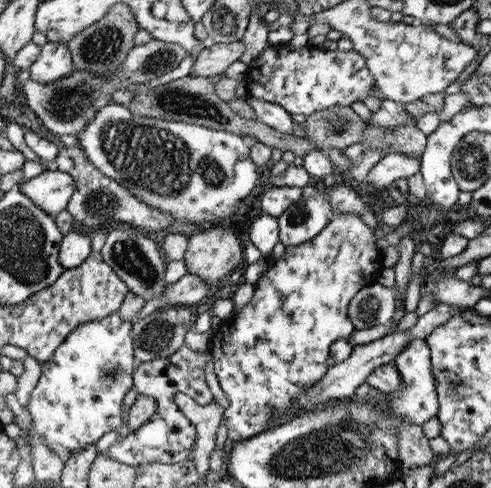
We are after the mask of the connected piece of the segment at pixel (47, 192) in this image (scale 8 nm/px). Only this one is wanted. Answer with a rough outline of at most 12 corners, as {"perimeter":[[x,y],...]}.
{"perimeter":[[45,170],[16,188],[53,219],[73,180]]}

